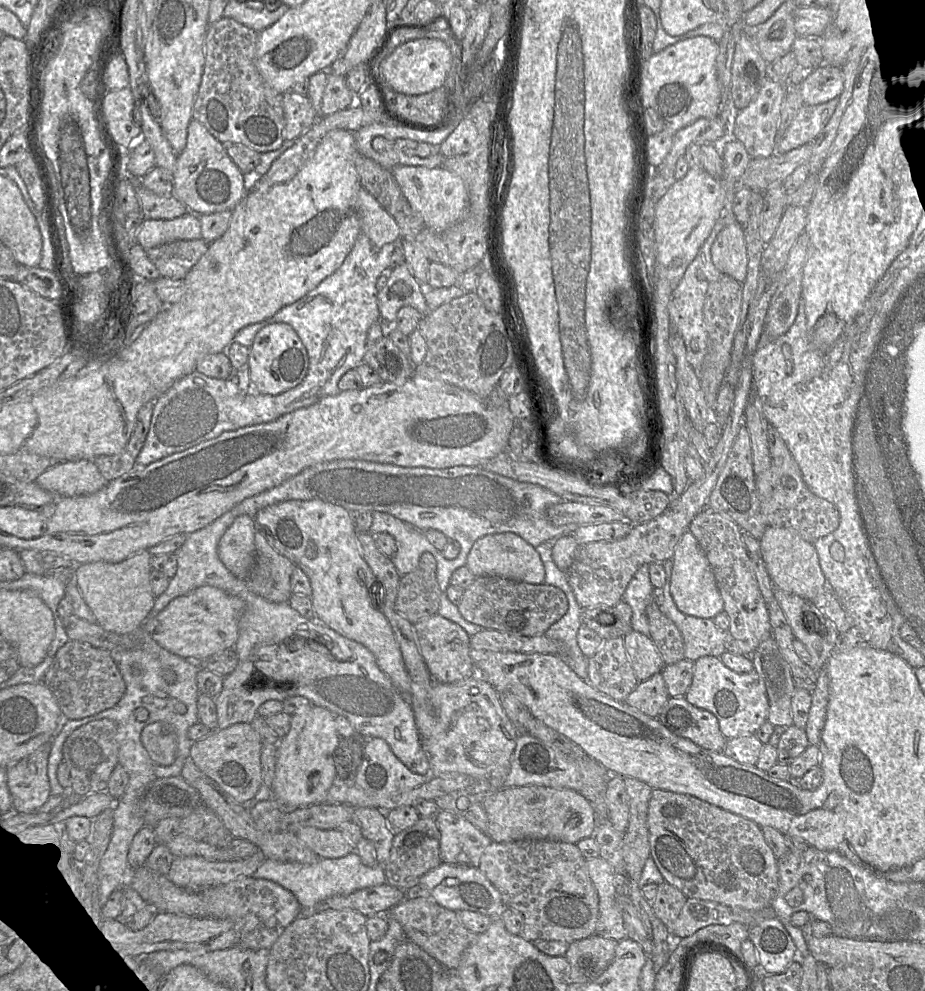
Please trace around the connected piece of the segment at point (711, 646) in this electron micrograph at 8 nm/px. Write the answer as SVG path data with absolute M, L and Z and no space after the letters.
M672 559L663 563L666 582L657 593L656 602L661 612L669 618L680 631L684 644L684 658L693 662L703 656L720 656L726 652L726 645L732 639L728 630L718 628L713 619L698 618L682 613L674 603L670 592L672 578Z

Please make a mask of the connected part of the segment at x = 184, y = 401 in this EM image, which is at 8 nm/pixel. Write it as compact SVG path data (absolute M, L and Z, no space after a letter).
M361 232L342 265L316 288L267 320L245 326L235 334L233 341L249 348L257 332L266 325L282 322L292 326L309 359L308 372L299 385L278 395L241 395L230 379L211 378L194 370L154 401L149 430L136 458L136 467L145 467L185 451L225 431L271 422L297 409L309 407L323 397L337 395L340 378L364 363L368 330L380 320L377 279L382 271L390 270L390 258L399 241L375 249Z

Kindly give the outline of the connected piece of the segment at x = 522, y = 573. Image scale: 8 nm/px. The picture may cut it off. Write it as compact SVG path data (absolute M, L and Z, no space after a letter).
M512 532L485 535L473 544L466 566L475 577L499 576L529 584L544 584L545 568L537 550Z

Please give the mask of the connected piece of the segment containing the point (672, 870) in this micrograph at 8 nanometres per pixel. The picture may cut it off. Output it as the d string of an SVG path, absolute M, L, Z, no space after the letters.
M653 789L648 806L647 823L649 830L650 857L654 860L665 881L682 891L687 898L710 900L730 907L740 907L746 910L762 910L771 905L772 900L778 893L778 860L766 843L761 827L752 820L724 810L692 795L675 793L663 789Z

